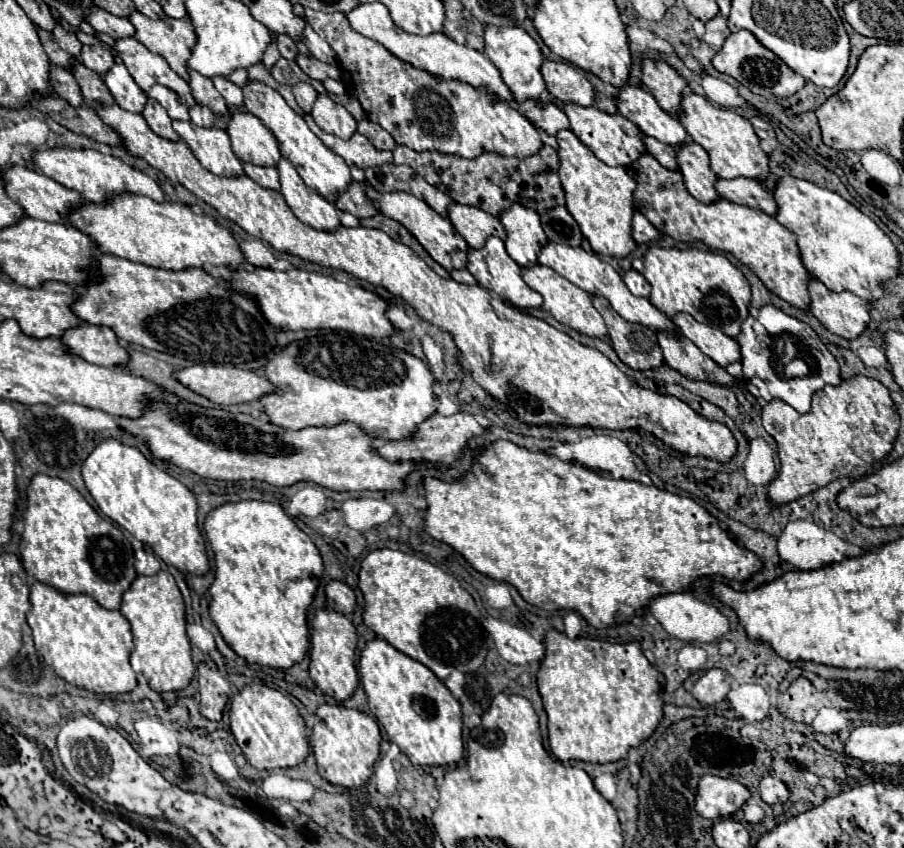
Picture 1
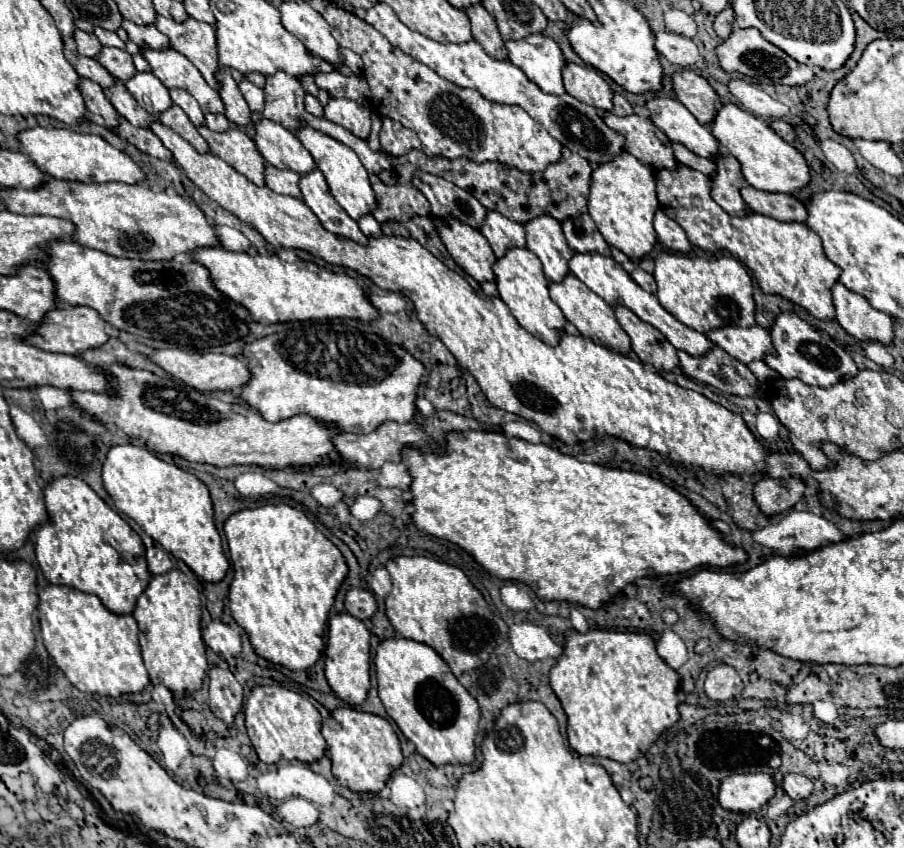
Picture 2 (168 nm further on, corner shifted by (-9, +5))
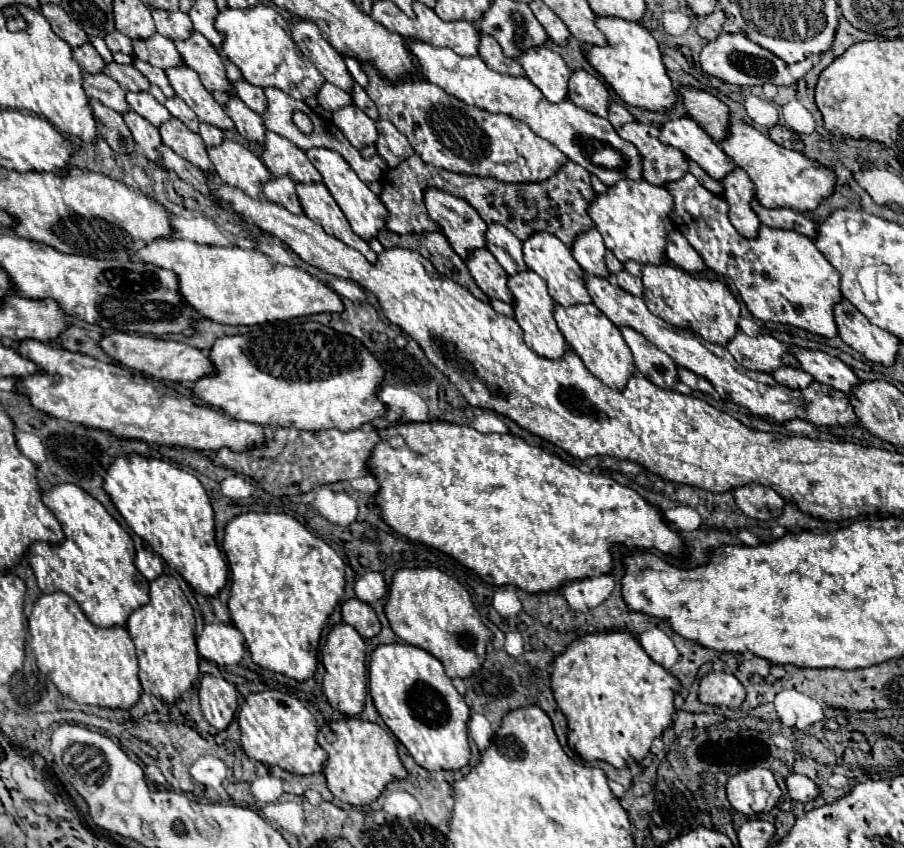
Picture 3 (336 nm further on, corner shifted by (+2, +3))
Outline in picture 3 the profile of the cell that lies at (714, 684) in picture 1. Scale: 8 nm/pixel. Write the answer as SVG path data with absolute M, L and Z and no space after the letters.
M711 670L699 682L699 700L703 704L739 708L745 700L745 688L733 674Z

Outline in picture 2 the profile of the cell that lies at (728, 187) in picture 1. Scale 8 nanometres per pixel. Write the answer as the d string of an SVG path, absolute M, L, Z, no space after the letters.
M744 186L742 198L752 212L770 216L780 222L804 222L804 218L808 218L808 210L804 210L804 204L790 194L770 194L752 186Z

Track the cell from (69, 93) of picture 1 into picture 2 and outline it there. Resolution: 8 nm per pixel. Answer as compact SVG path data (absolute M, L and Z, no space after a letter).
M84 78L80 80L80 90L82 90L82 96L84 96L86 108L92 114L100 114L106 120L108 130L116 130L120 126L120 116L114 110L114 106L108 102L108 98L104 98L104 90L96 82L84 80Z

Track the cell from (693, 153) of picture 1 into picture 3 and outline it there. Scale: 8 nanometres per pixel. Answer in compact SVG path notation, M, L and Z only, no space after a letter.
M735 168L721 180L725 192L723 198L729 204L729 220L743 236L755 236L759 228L757 214L749 208L749 200L753 200L753 184L745 170Z

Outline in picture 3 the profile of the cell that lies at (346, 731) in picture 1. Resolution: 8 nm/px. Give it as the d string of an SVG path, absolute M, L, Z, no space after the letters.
M331 720L319 730L317 742L327 752L327 762L323 766L327 788L341 802L349 802L351 806L371 804L391 780L407 778L407 772L397 756L397 746L393 738L379 724L373 724L369 720Z

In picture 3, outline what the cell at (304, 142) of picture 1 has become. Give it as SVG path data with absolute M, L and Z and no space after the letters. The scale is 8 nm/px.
M311 148L305 152L309 162L319 170L319 174L323 176L323 184L327 186L327 190L331 192L331 196L335 198L335 202L339 204L341 212L345 214L347 222L351 224L353 232L359 234L363 240L369 240L369 238L375 238L377 232L385 226L385 218L387 218L387 208L381 204L379 196L375 196L365 182L361 182L357 178L357 174L353 172L353 168L347 164L347 160L333 152L333 150L327 150L327 148Z

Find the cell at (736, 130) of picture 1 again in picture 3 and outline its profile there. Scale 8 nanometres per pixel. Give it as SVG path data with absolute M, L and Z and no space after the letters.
M731 122L727 126L727 136L719 146L739 168L743 168L749 174L755 186L755 198L765 208L785 206L799 212L815 210L819 200L833 192L833 184L835 184L833 170L823 168L821 164L805 158L801 152L787 150L775 144L769 136L761 134L759 130L755 130L745 122Z

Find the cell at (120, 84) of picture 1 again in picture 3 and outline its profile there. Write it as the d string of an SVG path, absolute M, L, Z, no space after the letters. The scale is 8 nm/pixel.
M127 92L125 100L139 116L149 120L153 126L159 126L161 122L171 118L169 110L163 104L159 104L149 92Z

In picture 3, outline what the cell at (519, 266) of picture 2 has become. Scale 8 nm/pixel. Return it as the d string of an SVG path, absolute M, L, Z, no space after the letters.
M523 270L517 272L515 276L509 276L507 280L507 288L513 294L513 310L515 310L515 320L523 330L523 338L525 344L535 350L539 356L543 358L551 358L557 360L563 356L563 352L569 348L563 334L559 332L555 318L553 318L553 298L547 294L547 286L545 280L535 274L533 270Z

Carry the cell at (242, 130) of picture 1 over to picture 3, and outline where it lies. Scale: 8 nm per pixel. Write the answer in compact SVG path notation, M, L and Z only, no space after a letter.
M267 132L267 134L265 134L261 160L263 160L263 164L267 166L267 170L271 170L273 176L289 176L293 182L321 182L321 174L319 174L317 168L307 160L305 152L299 150L295 144L291 144L289 140L285 140L283 136L279 136L279 134L275 134L275 132Z

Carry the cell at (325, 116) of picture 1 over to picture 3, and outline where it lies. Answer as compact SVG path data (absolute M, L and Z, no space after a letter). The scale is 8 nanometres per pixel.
M343 106L333 112L333 124L345 134L345 138L361 150L367 144L375 144L377 130L375 122L357 106Z

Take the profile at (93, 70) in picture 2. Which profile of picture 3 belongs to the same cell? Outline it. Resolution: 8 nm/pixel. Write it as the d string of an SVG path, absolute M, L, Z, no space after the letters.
M83 74L83 90L89 98L101 100L105 106L117 112L129 112L129 104L125 104L123 88L105 74Z

